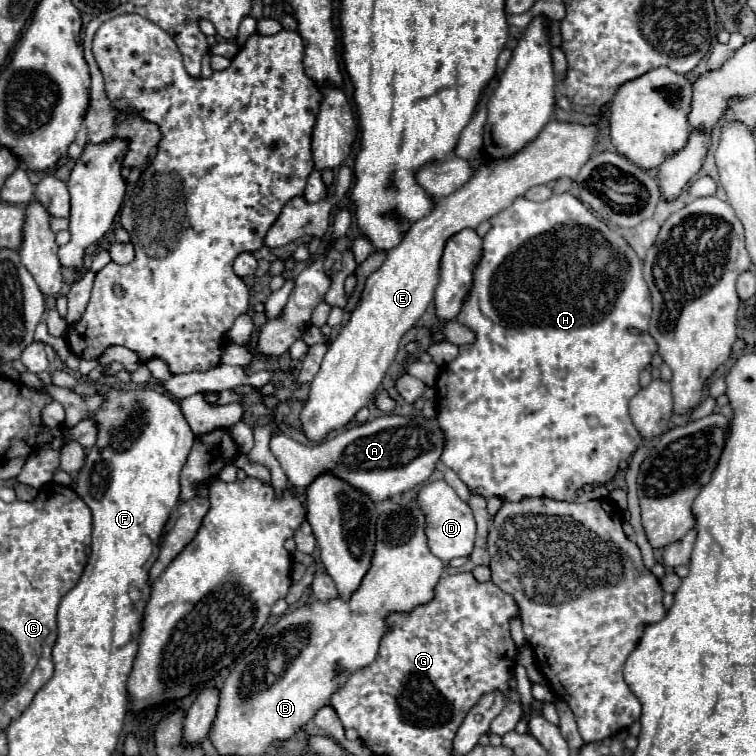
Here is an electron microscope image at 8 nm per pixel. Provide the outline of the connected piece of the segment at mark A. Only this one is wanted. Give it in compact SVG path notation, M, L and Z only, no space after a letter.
M385 413L367 423L353 425L337 437L327 439L315 447L301 445L283 433L273 433L271 449L281 463L287 479L299 491L305 491L305 487L323 471L331 471L367 493L377 503L401 495L429 479L443 451L443 433L435 417L401 417Z

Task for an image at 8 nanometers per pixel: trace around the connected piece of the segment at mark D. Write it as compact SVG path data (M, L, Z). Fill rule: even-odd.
M441 481L427 483L425 487L419 489L415 503L421 511L425 511L425 521L427 521L425 533L427 533L427 543L433 555L437 555L445 563L449 563L453 557L471 555L473 541L475 541L475 519L471 515L469 505L457 497L453 487Z

